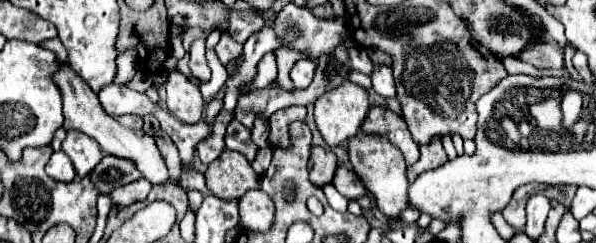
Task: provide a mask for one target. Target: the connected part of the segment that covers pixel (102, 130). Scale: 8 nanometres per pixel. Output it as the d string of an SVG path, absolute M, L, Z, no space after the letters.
M62 65L58 75L54 75L54 81L58 81L58 87L62 91L62 97L64 97L64 129L70 131L70 129L76 129L76 131L82 131L86 135L90 135L92 139L96 139L102 147L102 151L106 155L114 155L114 157L122 157L122 159L130 159L138 171L154 185L166 185L170 181L170 175L168 175L168 169L166 169L166 163L156 147L156 141L152 135L146 135L144 131L132 131L132 129L126 129L122 127L116 119L112 119L100 105L98 101L98 95L86 85L82 83L82 79L68 67L68 65Z

